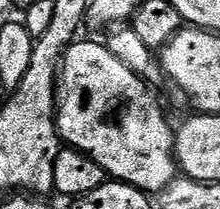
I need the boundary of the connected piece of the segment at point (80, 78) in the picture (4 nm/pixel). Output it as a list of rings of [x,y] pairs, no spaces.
[[[77,40],[68,47],[58,66],[56,128],[71,149],[90,156],[109,179],[127,182],[145,192],[158,192],[178,177],[174,126],[164,119],[164,110],[151,86],[118,60],[107,45]]]

